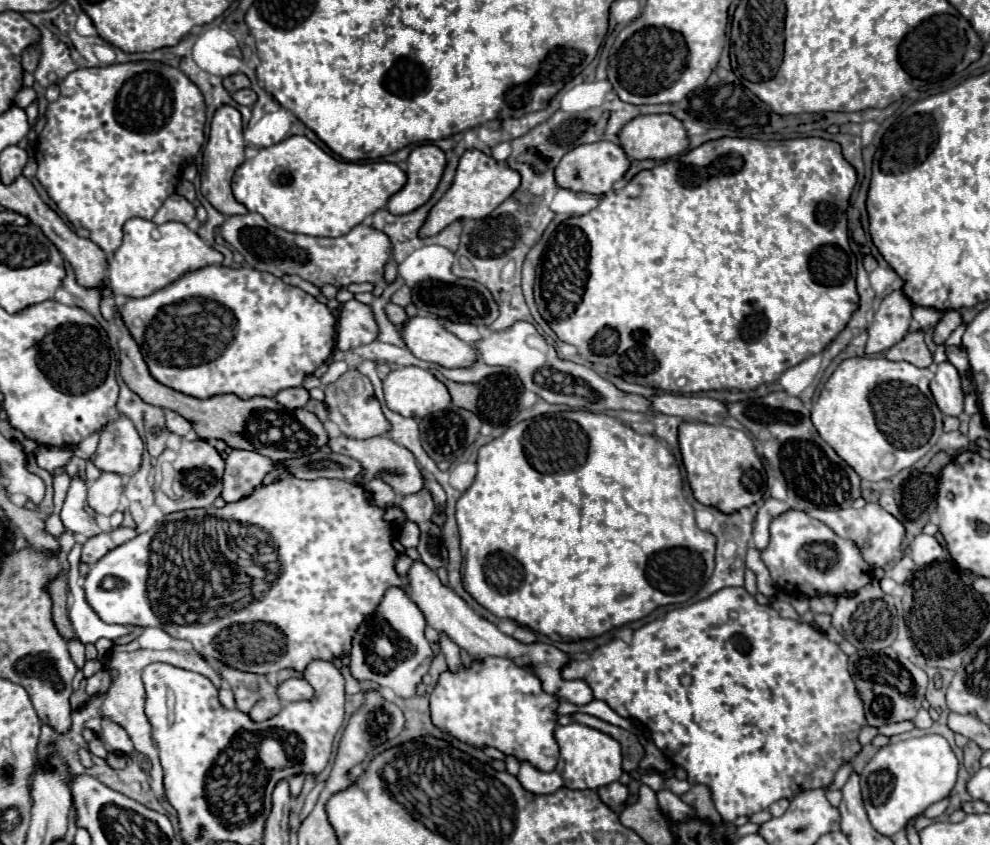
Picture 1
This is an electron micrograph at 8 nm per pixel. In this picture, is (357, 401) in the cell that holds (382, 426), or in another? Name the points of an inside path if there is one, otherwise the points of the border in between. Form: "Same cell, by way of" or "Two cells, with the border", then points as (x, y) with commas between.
Same cell, by way of (371, 413)

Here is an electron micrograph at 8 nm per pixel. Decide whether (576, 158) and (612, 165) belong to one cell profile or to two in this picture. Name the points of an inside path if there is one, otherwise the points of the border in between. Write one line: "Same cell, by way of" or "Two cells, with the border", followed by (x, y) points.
Same cell, by way of (594, 169)

